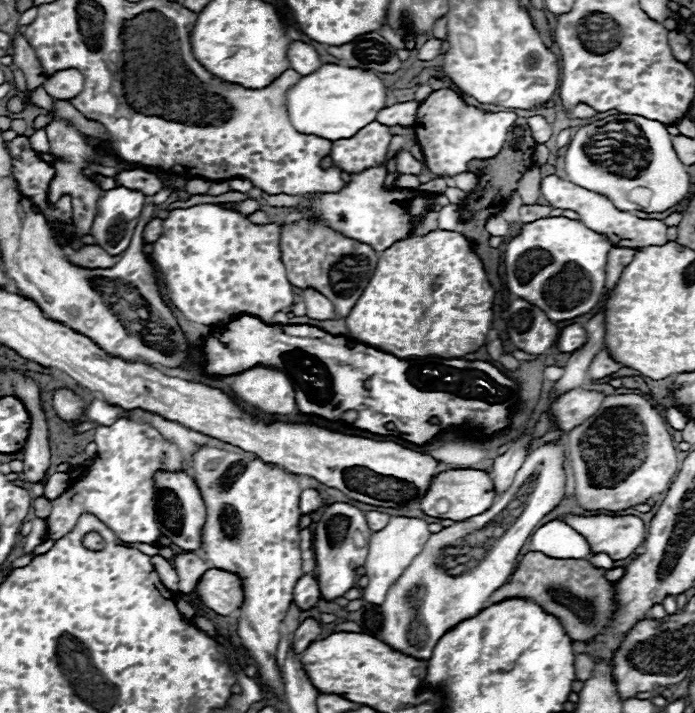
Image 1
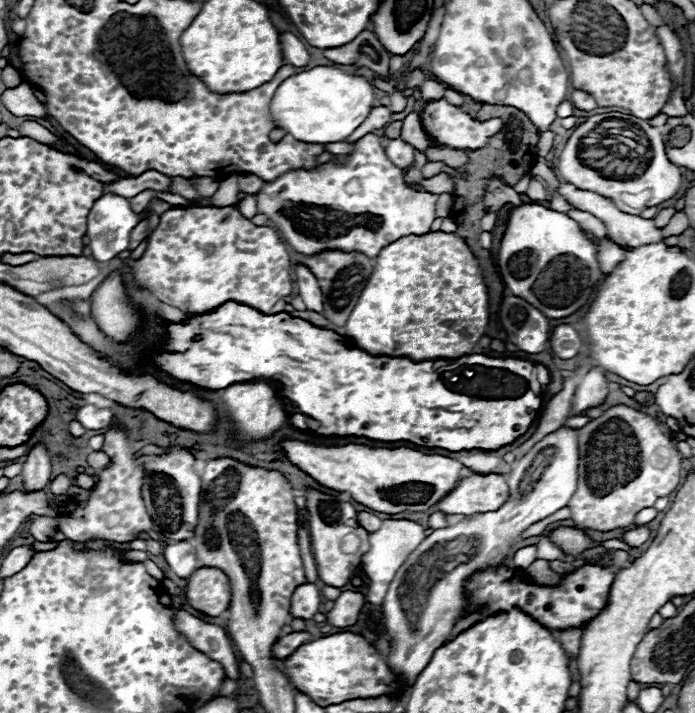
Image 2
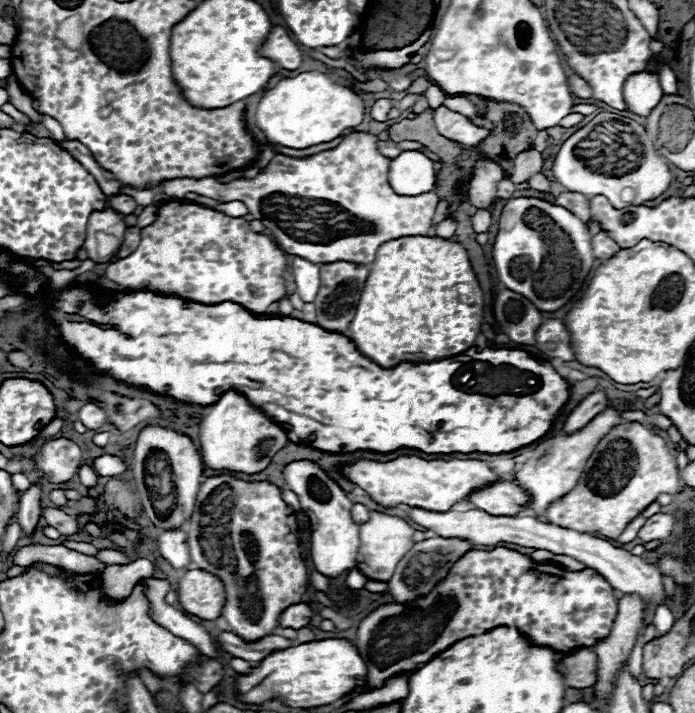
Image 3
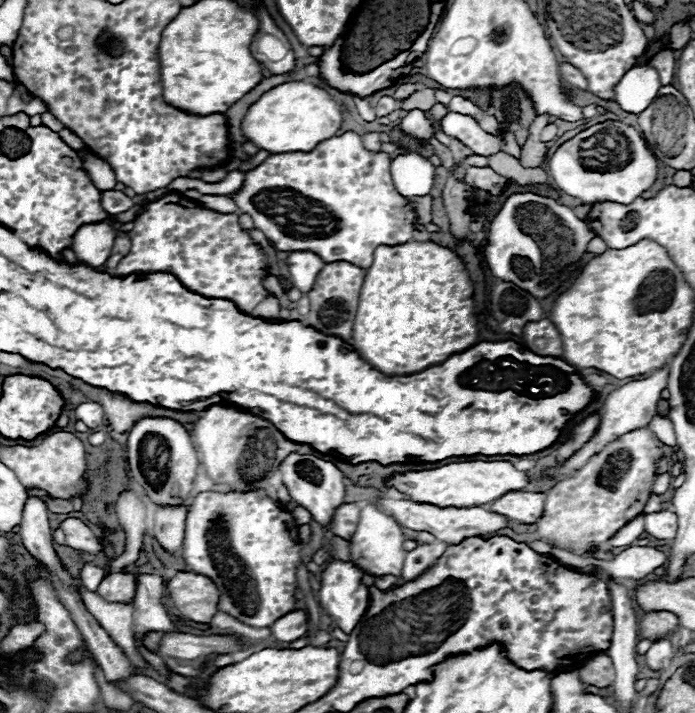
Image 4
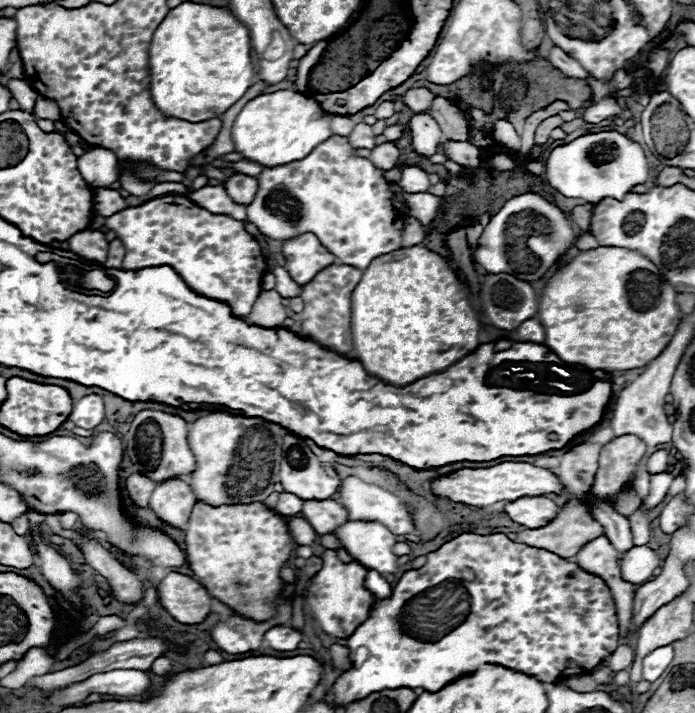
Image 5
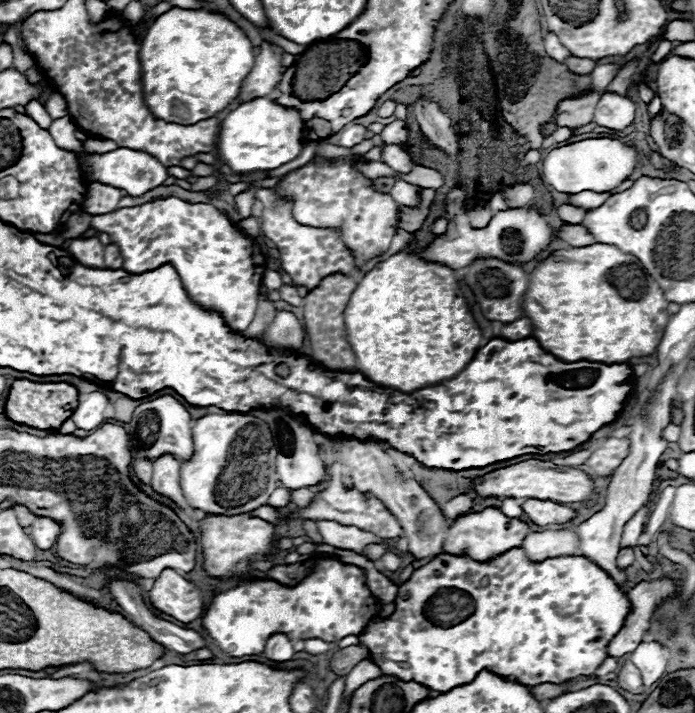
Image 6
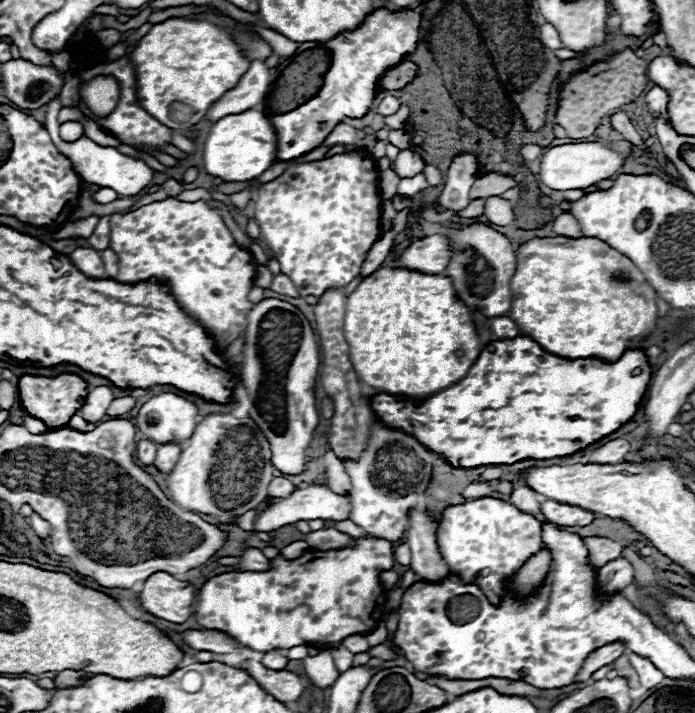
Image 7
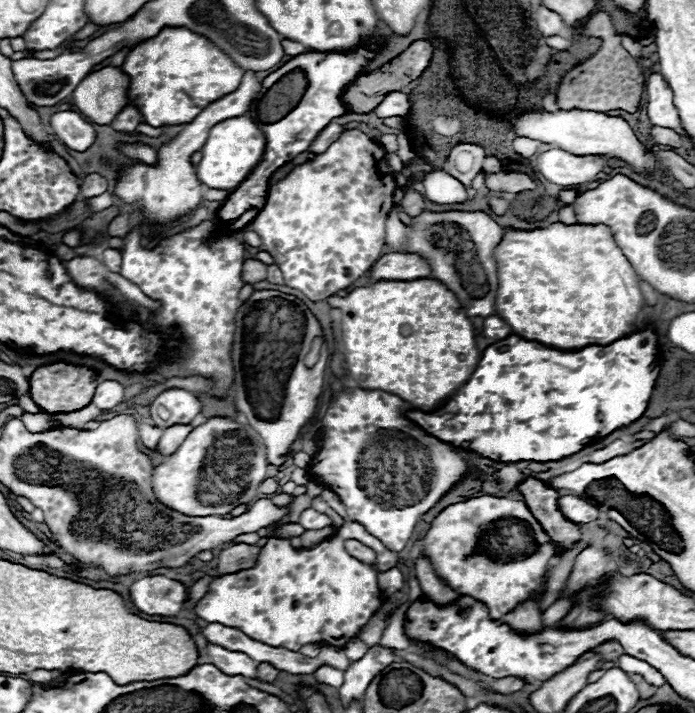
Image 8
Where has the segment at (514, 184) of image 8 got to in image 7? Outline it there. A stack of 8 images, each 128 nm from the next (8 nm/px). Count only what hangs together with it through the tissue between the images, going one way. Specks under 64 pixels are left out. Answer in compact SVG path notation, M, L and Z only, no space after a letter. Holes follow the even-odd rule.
M497 172L486 173L486 176L482 174L474 186L472 186L472 192L470 192L470 198L488 198L488 196L500 196L502 192L510 190L514 184L518 184L516 178L508 178L507 175L499 174Z

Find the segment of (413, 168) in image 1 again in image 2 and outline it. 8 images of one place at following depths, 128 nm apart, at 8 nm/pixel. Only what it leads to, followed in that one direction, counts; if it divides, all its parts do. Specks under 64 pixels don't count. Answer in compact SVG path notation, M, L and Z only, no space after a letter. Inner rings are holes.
M400 138L390 140L388 146L384 148L384 152L390 158L390 162L394 162L398 168L406 168L414 162L414 148Z

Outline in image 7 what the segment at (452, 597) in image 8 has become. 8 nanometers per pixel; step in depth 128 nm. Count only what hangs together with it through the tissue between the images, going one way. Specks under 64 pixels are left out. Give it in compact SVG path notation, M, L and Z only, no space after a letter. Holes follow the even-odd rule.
M412 510L410 526L406 530L406 544L412 550L410 568L414 574L426 582L440 582L448 576L448 566L438 550L432 522L434 518L430 514Z

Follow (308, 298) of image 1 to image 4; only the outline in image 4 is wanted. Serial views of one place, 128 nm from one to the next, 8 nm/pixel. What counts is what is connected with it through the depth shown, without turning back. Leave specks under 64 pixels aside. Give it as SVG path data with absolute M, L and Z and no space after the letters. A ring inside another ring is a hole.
M310 250L290 252L290 256L288 256L288 268L290 268L292 284L300 292L308 292L314 286L314 278L324 268L324 264L326 262L318 254L314 254Z

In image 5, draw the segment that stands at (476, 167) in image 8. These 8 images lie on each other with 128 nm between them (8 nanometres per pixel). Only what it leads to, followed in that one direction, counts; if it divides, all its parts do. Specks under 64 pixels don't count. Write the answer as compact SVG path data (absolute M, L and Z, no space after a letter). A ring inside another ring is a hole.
M526 192L516 198L510 198L499 212L492 216L482 236L478 238L474 260L492 274L506 272L526 282L534 282L564 258L564 252L572 246L574 238L576 234L568 222L566 212L544 200L540 194Z

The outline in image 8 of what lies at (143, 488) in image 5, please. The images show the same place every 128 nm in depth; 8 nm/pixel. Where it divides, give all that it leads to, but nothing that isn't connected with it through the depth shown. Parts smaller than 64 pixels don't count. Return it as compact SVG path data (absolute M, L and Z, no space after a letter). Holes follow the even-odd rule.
M140 424L138 426L138 430L140 430L140 440L144 442L144 446L148 446L148 448L154 448L156 444L158 444L158 440L160 440L160 436L162 436L162 428L158 428L158 426L152 426L152 424Z

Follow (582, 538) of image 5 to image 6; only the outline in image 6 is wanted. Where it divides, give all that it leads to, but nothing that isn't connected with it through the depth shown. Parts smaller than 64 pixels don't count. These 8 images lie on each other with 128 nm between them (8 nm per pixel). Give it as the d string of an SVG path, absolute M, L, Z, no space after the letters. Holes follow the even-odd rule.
M544 530L544 532L530 532L522 544L528 560L542 562L546 558L556 558L562 554L576 554L578 552L578 534L574 530Z

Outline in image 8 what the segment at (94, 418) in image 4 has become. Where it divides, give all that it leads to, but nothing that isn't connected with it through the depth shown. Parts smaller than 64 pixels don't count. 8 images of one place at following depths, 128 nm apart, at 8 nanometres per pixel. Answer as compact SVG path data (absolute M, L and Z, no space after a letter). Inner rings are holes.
M104 380L96 386L92 404L98 410L112 410L114 406L118 406L124 400L124 386L116 380Z

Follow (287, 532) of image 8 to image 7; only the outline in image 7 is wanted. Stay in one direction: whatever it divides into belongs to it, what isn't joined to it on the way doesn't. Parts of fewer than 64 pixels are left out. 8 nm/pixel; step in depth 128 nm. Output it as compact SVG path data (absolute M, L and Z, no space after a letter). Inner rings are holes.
M326 528L326 530L316 530L316 532L308 532L306 534L306 542L312 548L318 550L330 550L330 548L344 548L350 544L350 536L346 536L344 532L336 530L336 528Z

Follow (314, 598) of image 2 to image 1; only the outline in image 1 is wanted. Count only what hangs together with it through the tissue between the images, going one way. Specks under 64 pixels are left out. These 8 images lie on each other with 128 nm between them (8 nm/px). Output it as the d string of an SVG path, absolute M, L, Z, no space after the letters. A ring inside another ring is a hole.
M304 574L294 586L294 604L300 610L310 610L320 600L320 586L312 574Z

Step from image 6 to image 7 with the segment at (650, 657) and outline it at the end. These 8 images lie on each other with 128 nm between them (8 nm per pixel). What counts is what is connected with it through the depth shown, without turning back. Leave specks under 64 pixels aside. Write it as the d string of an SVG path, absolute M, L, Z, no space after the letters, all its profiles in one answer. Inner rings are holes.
M630 654L630 664L632 664L632 668L636 670L636 674L638 674L638 678L640 678L640 684L642 684L646 690L654 688L654 686L660 684L662 678L664 678L664 674L662 674L650 660L646 660L646 658L638 656L638 654Z

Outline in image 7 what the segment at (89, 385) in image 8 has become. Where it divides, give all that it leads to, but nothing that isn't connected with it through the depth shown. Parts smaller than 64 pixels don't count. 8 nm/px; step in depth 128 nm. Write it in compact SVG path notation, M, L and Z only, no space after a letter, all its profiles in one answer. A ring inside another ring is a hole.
M60 374L54 378L46 376L22 376L18 382L18 392L20 392L20 404L22 408L32 414L34 418L40 418L48 428L60 428L66 426L68 420L84 406L84 400L88 396L88 384L76 376L76 374Z

